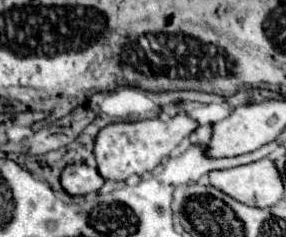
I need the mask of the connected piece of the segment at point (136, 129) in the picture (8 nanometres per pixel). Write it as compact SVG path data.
M177 115L169 121L161 119L143 119L143 121L121 121L105 125L97 137L95 137L95 159L97 159L97 171L103 179L111 181L125 181L131 175L143 175L153 171L163 157L169 157L169 153L193 131L197 129L197 121L193 121L187 115Z

